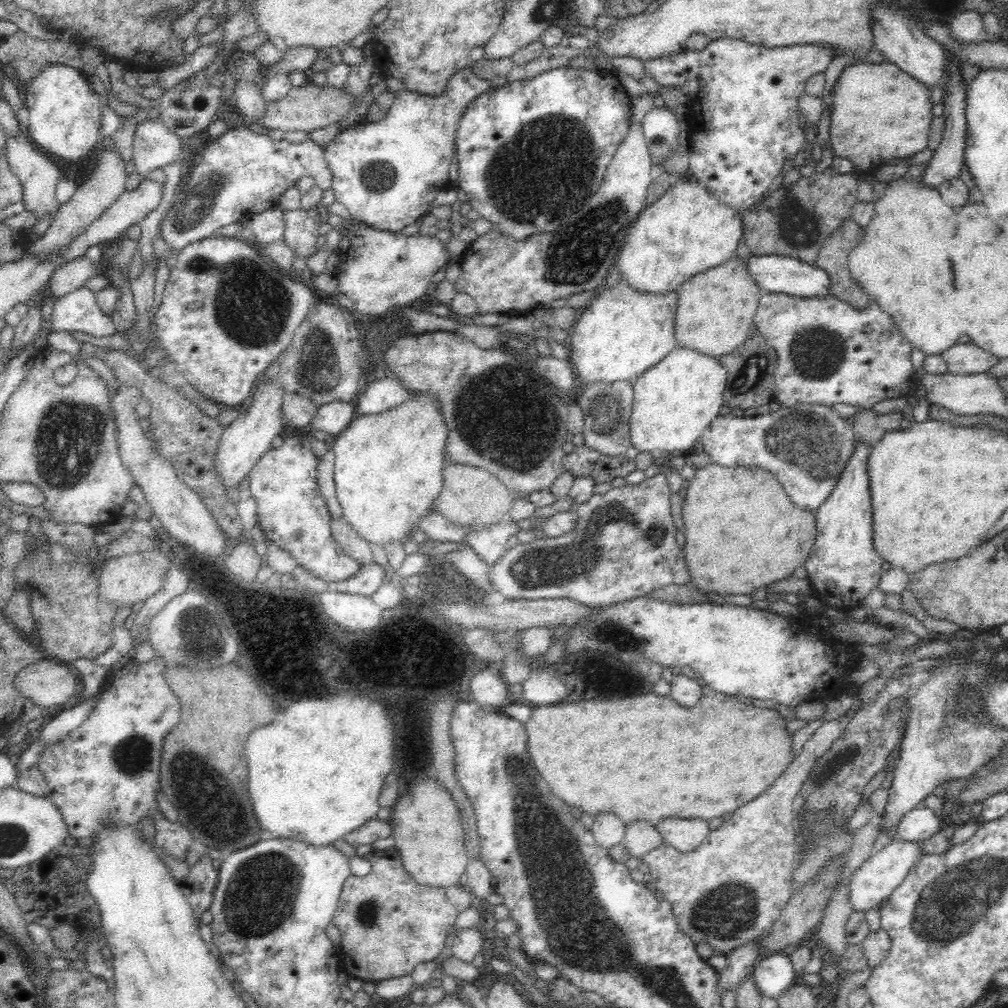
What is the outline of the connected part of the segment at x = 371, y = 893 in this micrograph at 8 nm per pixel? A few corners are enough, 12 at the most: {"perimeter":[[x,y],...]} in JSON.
{"perimeter":[[395,847],[363,858],[333,916],[341,974],[405,977],[459,912]]}

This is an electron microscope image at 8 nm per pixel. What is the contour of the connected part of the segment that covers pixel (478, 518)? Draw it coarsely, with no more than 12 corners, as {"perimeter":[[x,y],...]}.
{"perimeter":[[448,463],[433,510],[472,527],[500,522],[516,495],[491,472]]}

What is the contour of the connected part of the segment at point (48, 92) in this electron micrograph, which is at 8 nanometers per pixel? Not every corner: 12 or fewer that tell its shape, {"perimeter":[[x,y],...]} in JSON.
{"perimeter":[[84,73],[29,82],[25,132],[76,164],[100,145],[102,102]]}

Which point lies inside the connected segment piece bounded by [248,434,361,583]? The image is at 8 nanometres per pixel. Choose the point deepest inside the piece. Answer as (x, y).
(283, 482)

